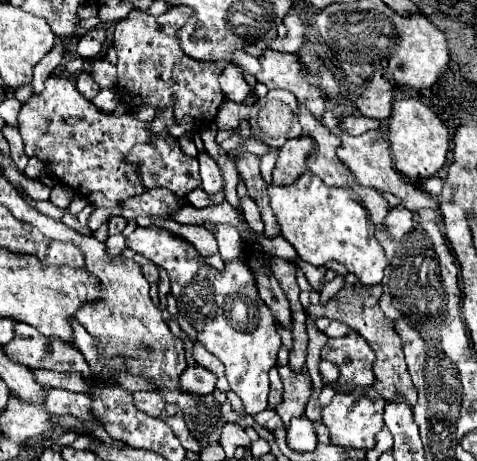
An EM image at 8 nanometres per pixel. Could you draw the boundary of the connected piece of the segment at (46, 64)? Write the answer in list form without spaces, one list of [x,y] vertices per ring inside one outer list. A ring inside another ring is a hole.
[[[58,42],[52,48],[52,52],[48,52],[48,56],[44,56],[44,60],[40,60],[40,64],[34,68],[34,80],[32,80],[34,94],[38,94],[38,92],[44,90],[44,80],[62,64],[62,58],[64,58],[66,48],[68,46],[64,42]]]

